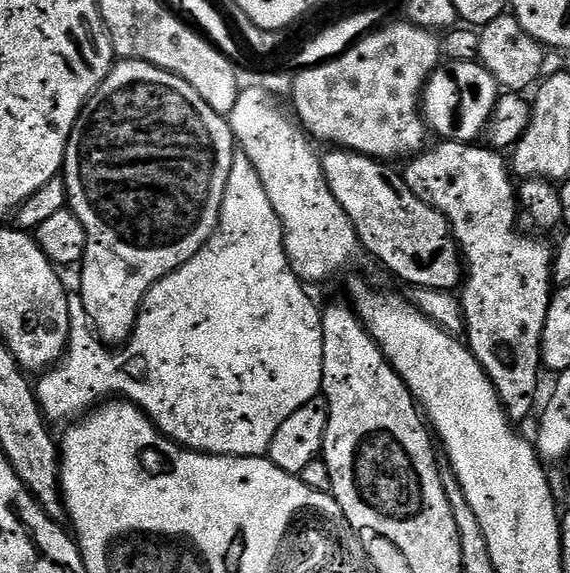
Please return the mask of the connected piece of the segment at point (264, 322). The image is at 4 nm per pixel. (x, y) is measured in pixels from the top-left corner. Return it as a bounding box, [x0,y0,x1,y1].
[37,152,323,457]

